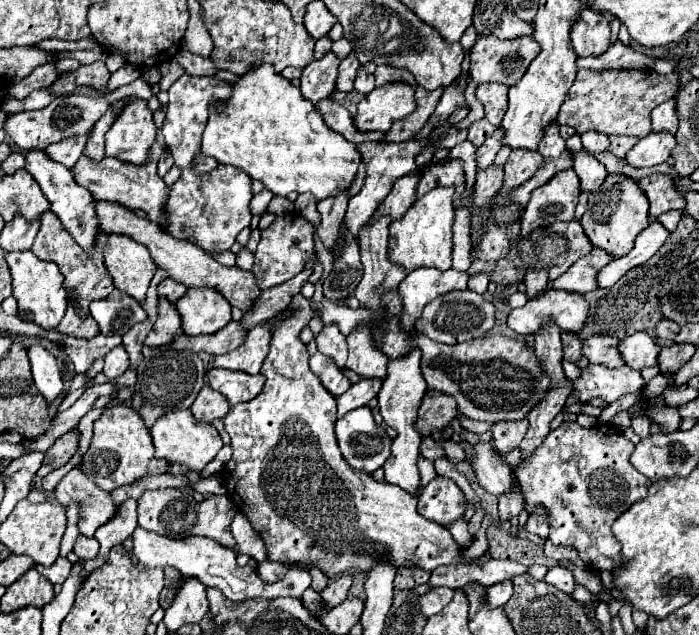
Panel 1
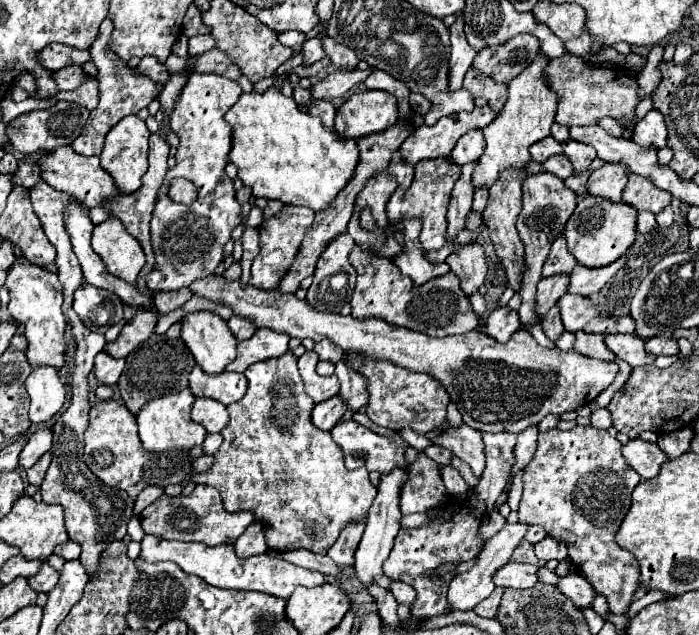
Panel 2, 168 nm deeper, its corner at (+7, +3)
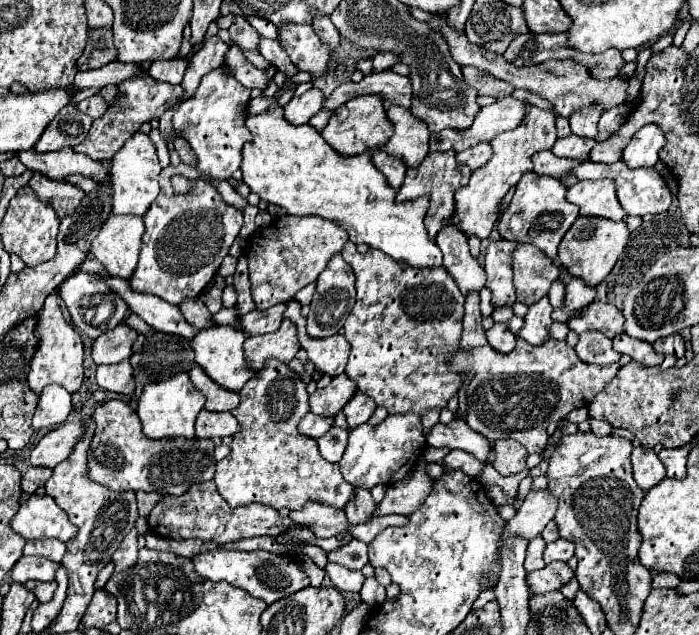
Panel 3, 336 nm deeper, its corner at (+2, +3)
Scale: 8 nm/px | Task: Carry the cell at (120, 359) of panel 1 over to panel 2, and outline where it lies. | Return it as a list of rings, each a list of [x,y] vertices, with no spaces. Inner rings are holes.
[[[98,353],[96,355],[96,363],[94,363],[94,373],[96,373],[96,379],[102,383],[102,385],[116,385],[120,375],[122,375],[122,369],[124,369],[124,359],[114,359],[114,357],[108,357],[108,353]]]

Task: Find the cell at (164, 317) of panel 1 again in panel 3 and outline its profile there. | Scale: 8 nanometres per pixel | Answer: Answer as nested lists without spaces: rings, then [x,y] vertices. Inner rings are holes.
[[[125,323],[117,325],[115,329],[103,333],[93,341],[93,361],[101,363],[119,363],[133,355],[133,343],[139,333]]]

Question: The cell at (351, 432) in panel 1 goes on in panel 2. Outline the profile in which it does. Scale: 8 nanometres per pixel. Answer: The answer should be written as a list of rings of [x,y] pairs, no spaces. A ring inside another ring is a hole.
[[[342,421],[338,423],[332,431],[332,439],[334,443],[342,449],[344,453],[344,463],[346,463],[346,469],[358,469],[358,467],[366,467],[368,471],[378,471],[380,475],[386,475],[390,471],[394,471],[396,467],[406,467],[406,459],[404,459],[404,451],[408,447],[408,443],[400,437],[400,433],[396,433],[394,437],[382,437],[362,425],[358,425],[356,421]]]

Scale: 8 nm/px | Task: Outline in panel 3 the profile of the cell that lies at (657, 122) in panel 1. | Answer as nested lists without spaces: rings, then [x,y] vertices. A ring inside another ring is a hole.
[[[645,125],[631,137],[629,145],[623,149],[623,161],[633,169],[653,167],[665,141],[667,137],[665,133],[661,133],[659,125]]]

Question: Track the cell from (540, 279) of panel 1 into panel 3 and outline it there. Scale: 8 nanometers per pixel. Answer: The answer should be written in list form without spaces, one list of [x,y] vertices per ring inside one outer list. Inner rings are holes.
[[[533,171],[525,173],[517,183],[517,191],[507,211],[501,215],[497,227],[503,239],[525,241],[539,247],[549,259],[555,259],[559,253],[559,243],[573,221],[579,217],[577,205],[565,201],[567,187],[555,177],[541,177]]]

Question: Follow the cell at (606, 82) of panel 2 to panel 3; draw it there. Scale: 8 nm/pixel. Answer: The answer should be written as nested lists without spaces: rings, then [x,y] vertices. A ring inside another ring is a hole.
[[[439,15],[433,21],[429,21],[429,25],[433,29],[437,29],[437,31],[443,33],[443,37],[449,43],[451,55],[453,55],[453,59],[459,65],[463,65],[463,67],[471,65],[471,67],[483,69],[483,71],[491,73],[493,77],[499,77],[499,79],[511,83],[515,89],[527,89],[527,91],[531,91],[531,93],[535,93],[535,95],[551,101],[553,107],[555,107],[555,113],[559,117],[569,119],[577,109],[591,107],[591,105],[599,105],[599,107],[603,107],[603,111],[607,111],[607,109],[623,105],[627,101],[629,81],[623,79],[623,77],[613,77],[613,79],[607,79],[607,81],[597,81],[577,61],[545,61],[545,63],[533,65],[533,67],[515,67],[509,61],[505,61],[503,55],[495,55],[495,53],[491,53],[491,51],[487,51],[487,49],[483,49],[479,45],[473,45],[473,43],[467,41],[465,35],[459,35],[457,31],[449,29],[447,19],[443,15]]]

